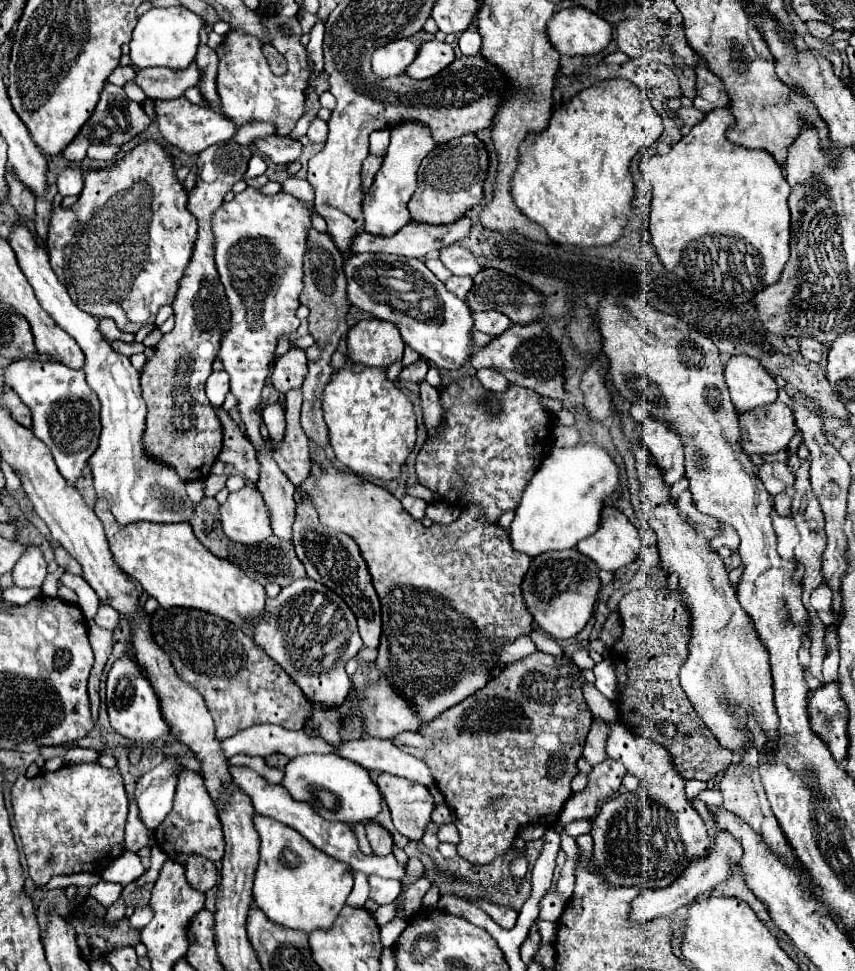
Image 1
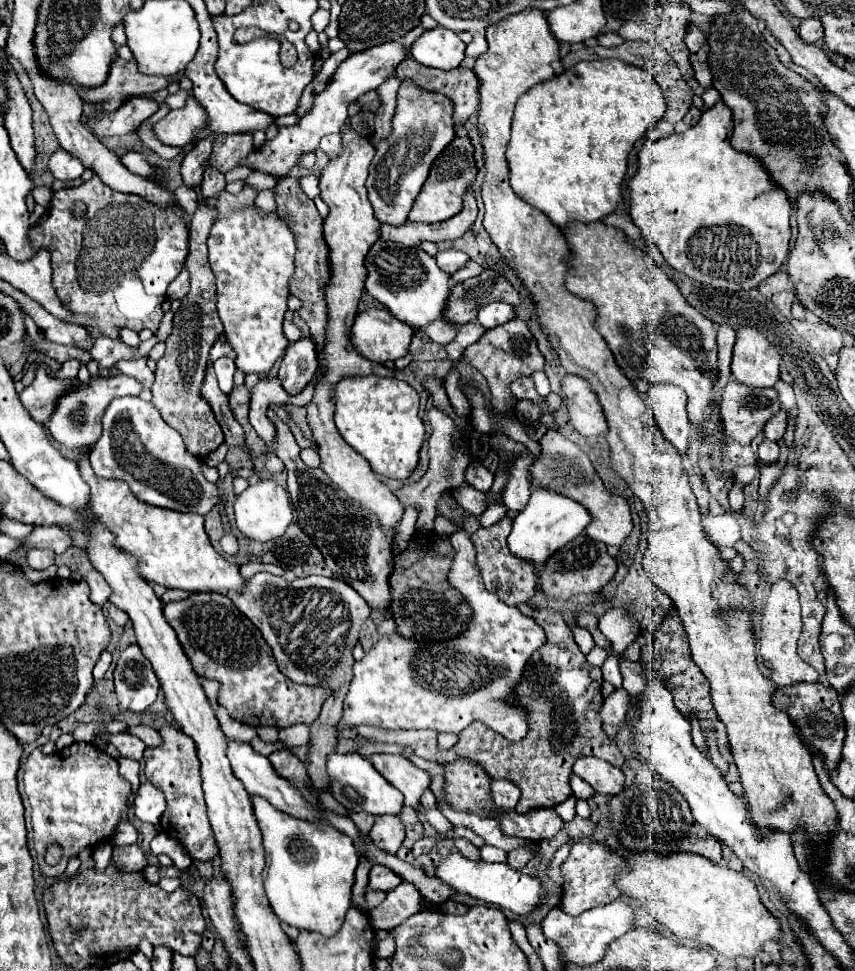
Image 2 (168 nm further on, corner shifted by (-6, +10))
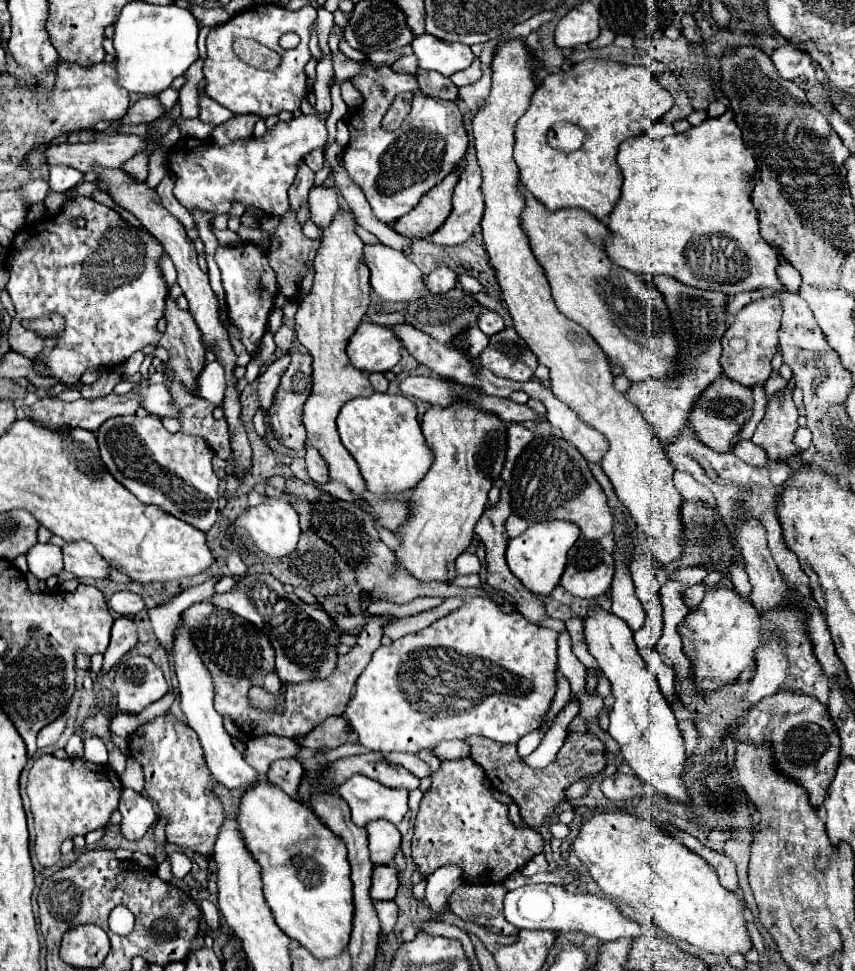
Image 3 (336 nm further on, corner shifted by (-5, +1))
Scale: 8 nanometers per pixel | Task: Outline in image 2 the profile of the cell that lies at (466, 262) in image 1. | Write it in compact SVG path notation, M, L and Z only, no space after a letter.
M448 249L448 251L440 251L436 255L436 261L444 273L454 275L458 269L462 269L468 263L468 255L462 251L456 251L456 249Z

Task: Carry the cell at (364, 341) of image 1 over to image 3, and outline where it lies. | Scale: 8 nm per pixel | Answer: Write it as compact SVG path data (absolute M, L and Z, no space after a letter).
M363 320L347 346L349 360L363 372L389 372L401 360L403 342L387 326Z

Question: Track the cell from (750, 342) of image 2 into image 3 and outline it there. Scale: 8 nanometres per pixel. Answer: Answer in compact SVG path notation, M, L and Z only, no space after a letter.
M759 298L747 304L731 322L729 330L723 334L723 354L721 354L721 368L727 378L753 388L763 386L771 376L771 360L777 354L777 330L781 320L781 306L777 298Z

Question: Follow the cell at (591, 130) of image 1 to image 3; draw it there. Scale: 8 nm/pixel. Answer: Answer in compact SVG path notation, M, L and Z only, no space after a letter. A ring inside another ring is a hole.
M585 60L565 72L561 70L557 74L547 74L535 90L525 114L515 124L515 164L519 168L521 184L549 212L563 208L579 208L599 220L609 216L621 194L621 172L615 164L619 144L627 138L635 138L649 132L661 120L661 116L671 110L671 106L671 94L655 80L655 76L645 66L627 66L611 60ZM563 122L571 122L587 132L587 140L583 142L583 146L569 154L555 150L547 142L547 132L553 128L553 124Z

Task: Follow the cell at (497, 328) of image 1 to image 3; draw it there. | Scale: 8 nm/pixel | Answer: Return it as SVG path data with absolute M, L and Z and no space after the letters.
M485 310L485 312L481 314L477 326L481 328L483 334L493 336L493 334L497 334L497 332L501 332L501 330L505 328L505 322L503 322L503 318L501 318L497 312L493 312L493 310Z

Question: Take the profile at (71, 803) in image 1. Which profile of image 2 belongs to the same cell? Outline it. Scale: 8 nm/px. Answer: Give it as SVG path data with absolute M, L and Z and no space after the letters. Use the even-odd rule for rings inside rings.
M72 743L52 755L34 749L28 755L24 769L24 789L32 805L34 849L37 862L46 877L60 877L72 855L80 849L108 841L120 819L126 819L126 801L132 787L118 773L118 763L106 751L92 743ZM50 843L62 847L62 857L56 865L46 863L45 853Z

